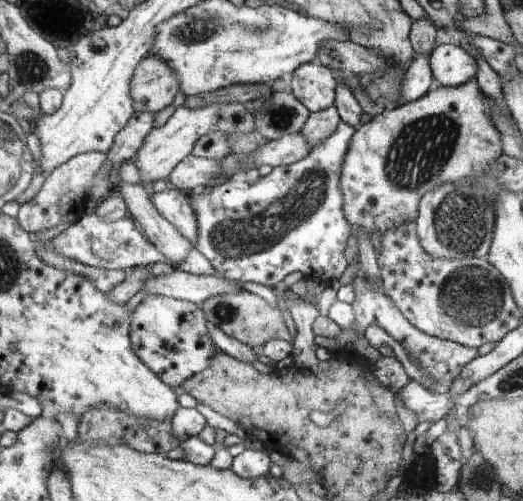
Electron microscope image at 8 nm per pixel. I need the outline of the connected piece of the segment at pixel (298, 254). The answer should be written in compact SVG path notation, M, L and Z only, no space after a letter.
M342 121L340 127L338 127L338 131L336 131L332 137L328 137L322 145L318 145L305 159L293 165L273 168L267 176L260 177L252 185L249 185L245 179L230 179L230 181L216 186L209 192L191 195L199 223L199 236L196 247L210 260L210 263L216 268L218 274L226 276L228 280L256 282L275 291L281 290L284 277L290 275L290 273L294 273L294 271L302 273L304 280L318 279L320 283L325 283L326 285L331 283L332 279L342 277L342 273L348 269L346 266L350 264L347 257L347 247L354 233L352 223L350 223L350 219L348 219L346 213L344 213L345 198L342 177L344 177L346 157L348 157L348 153L351 151L350 141L352 142L356 131L357 129L354 129L352 125L348 125L348 123Z

